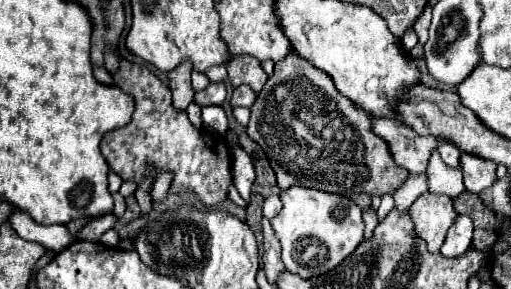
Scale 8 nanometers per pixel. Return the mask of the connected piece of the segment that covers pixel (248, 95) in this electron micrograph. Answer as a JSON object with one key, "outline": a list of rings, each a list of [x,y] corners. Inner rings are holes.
{"outline":[[[238,86],[236,90],[234,90],[234,94],[232,94],[232,100],[230,100],[230,104],[236,108],[236,106],[244,106],[244,108],[252,108],[252,104],[254,104],[254,100],[256,100],[256,92],[250,88],[250,86]]]}

